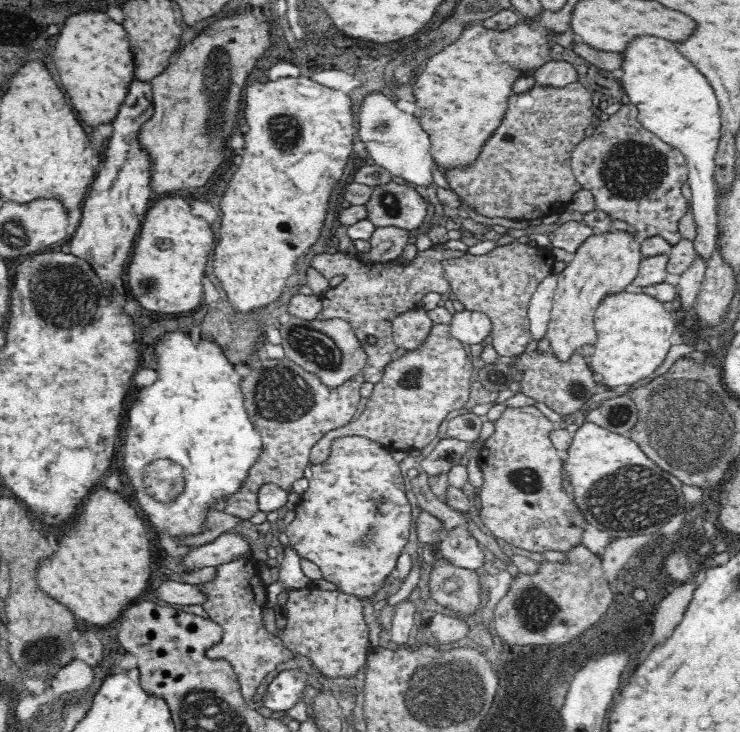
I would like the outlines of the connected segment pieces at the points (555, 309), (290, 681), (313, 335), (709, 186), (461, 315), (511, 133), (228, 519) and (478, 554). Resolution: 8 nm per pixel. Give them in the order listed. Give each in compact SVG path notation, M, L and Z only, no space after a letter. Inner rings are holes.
M632 230L602 231L598 234L592 233L570 255L564 269L557 274L558 286L554 293L552 310L550 311L550 318L546 329L546 336L550 341L554 355L558 359L569 359L569 356L574 351L580 350L584 344L595 344L597 334L593 320L598 305L605 296L624 291L624 288L636 278L642 259L641 243L638 242Z
M302 669L295 671L283 671L268 684L262 705L276 712L293 712L293 706L301 702L300 694L307 685L307 676Z
M287 315L276 322L281 334L281 345L285 356L300 364L304 370L318 374L324 384L340 386L358 374L365 367L367 360L364 345L360 343L354 332L350 331L349 322L342 319L304 319L296 315Z
M652 35L633 36L622 55L622 90L637 108L637 121L660 140L678 149L688 167L688 184L692 191L692 211L696 225L693 242L697 256L710 260L717 248L717 184L715 154L721 135L721 114L717 98L698 69L682 56L670 40Z
M463 309L451 314L449 327L460 342L481 344L491 332L491 320L483 312Z
M579 80L566 83L562 87L535 83L529 90L521 93L513 92L509 96L508 108L506 108L504 116L499 122L500 126L497 126L489 138L485 140L485 143L480 147L476 158L471 163L462 165L461 167L446 167L443 176L448 182L448 188L459 196L459 199L461 200L460 208L463 213L465 208L471 208L476 214L486 216L486 218L524 219L527 221L541 218L544 221L548 221L556 217L556 212L558 212L558 210L566 207L566 204L573 198L573 194L577 190L582 189L582 185L576 180L576 177L571 170L571 152L575 147L574 144L579 143L585 137L584 130L586 130L588 126L594 126L596 120L597 117L593 111L592 93L590 93Z
M210 509L204 513L199 533L178 535L177 544L190 548L202 546L207 542L212 542L224 530L230 530L236 525L236 522L242 519L214 509Z
M454 527L446 532L439 545L439 553L446 563L456 568L480 571L484 549L467 530Z

